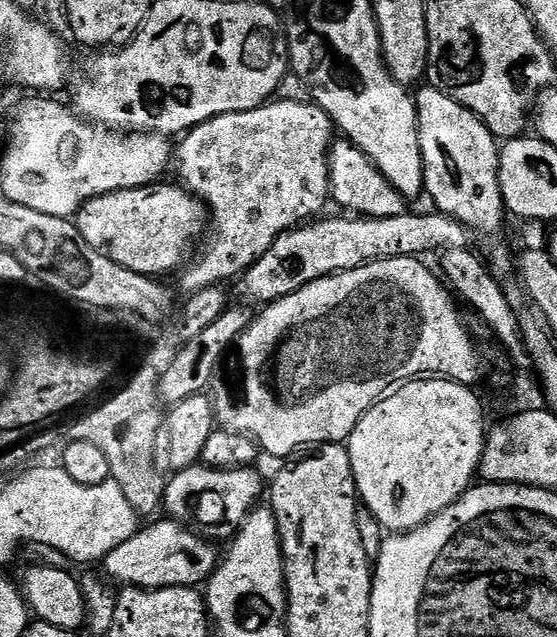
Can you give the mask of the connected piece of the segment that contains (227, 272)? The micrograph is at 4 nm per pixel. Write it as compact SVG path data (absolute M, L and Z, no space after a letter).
M280 98L272 99L261 108L245 110L244 112L234 112L233 114L221 114L220 116L213 117L212 120L205 121L204 124L198 124L196 128L191 129L190 132L186 133L186 135L178 141L180 144L177 144L177 147L174 149L173 172L179 175L179 177L177 177L178 183L186 188L188 192L192 192L194 196L199 197L199 199L207 205L209 213L209 231L202 241L201 251L194 257L193 262L188 263L177 276L180 286L184 288L187 294L199 292L215 285L226 285L226 280L231 280L234 276L236 276L236 278L242 277L244 273L247 273L250 268L266 254L266 251L277 242L283 232L294 229L300 222L307 222L312 218L318 217L320 215L318 212L321 211L326 204L329 204L331 183L329 182L327 157L331 154L333 137L336 135L337 129L335 125L331 123L329 114L325 114L325 110L321 110L314 102L308 102L306 99L304 99L305 101L279 99Z

